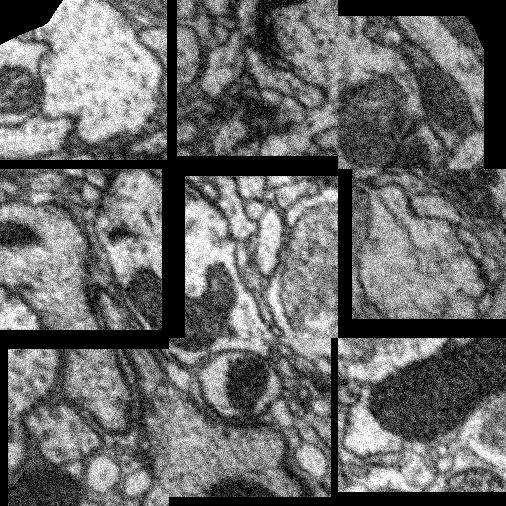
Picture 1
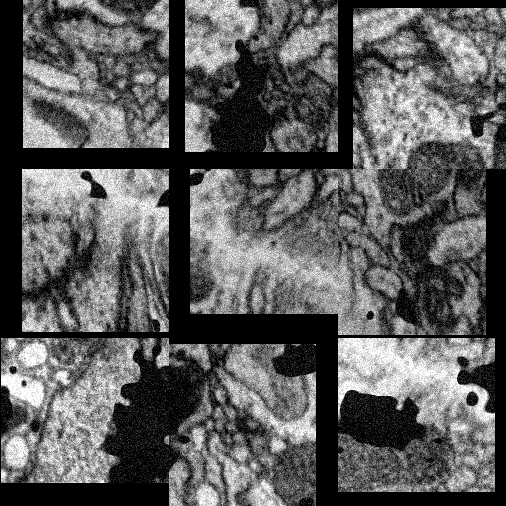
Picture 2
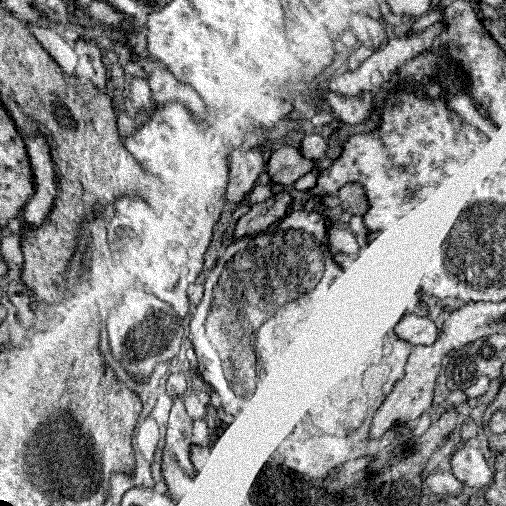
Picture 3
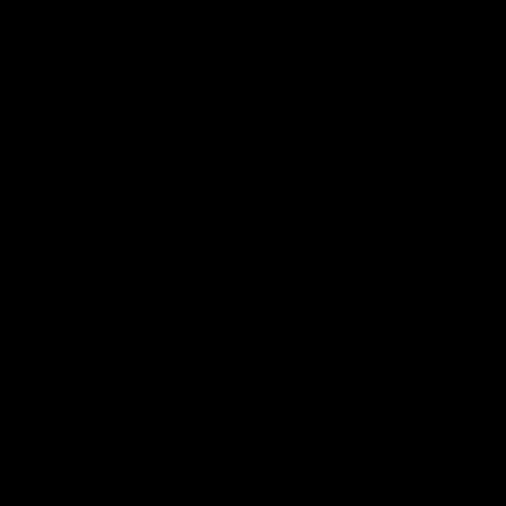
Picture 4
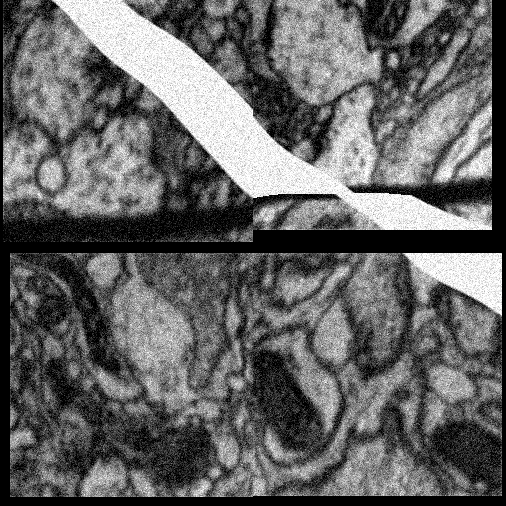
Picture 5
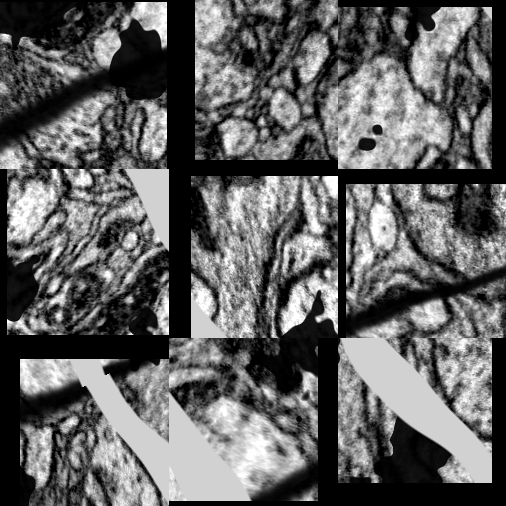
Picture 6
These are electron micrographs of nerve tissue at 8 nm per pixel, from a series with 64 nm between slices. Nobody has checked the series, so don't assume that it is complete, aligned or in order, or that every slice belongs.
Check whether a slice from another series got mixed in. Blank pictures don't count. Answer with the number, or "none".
none

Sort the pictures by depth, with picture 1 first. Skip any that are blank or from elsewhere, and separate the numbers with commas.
1, 2, 3, 5, 6

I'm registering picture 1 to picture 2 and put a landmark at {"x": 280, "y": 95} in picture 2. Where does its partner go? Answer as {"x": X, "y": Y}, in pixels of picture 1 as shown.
{"x": 221, "y": 119}

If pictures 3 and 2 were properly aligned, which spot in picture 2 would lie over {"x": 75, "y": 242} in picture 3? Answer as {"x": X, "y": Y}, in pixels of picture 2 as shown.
{"x": 126, "y": 288}

